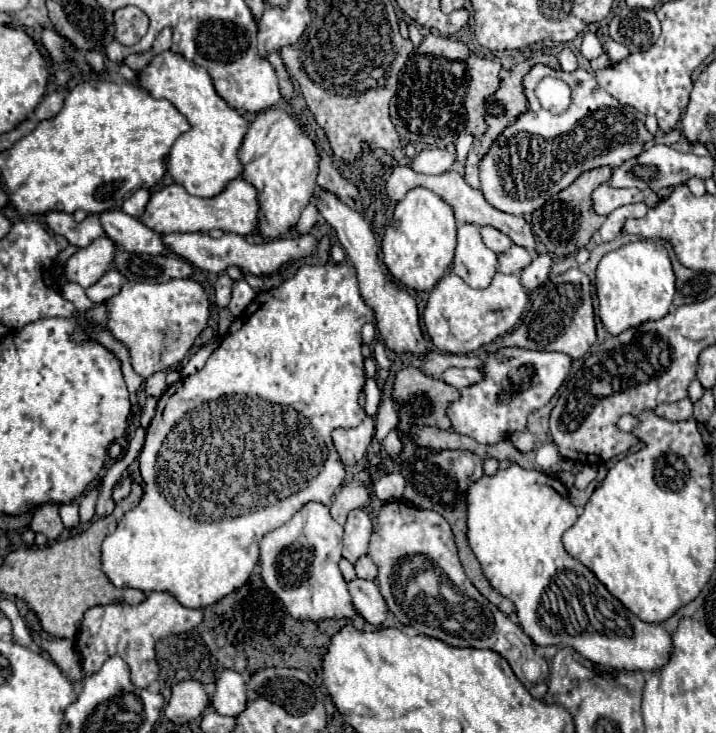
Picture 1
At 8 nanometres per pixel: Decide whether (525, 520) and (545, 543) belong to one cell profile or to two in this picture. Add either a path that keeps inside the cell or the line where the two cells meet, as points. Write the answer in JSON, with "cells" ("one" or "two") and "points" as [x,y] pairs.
{"cells":"one","points":[[533,533]]}

